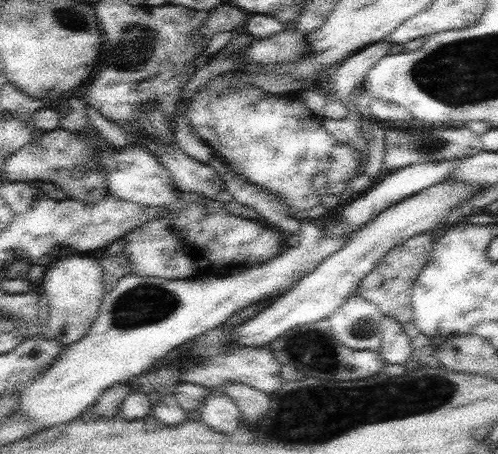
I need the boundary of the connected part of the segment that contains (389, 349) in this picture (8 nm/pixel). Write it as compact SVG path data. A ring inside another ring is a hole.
M393 316L381 320L382 344L379 353L386 364L407 365L413 357L411 338Z

